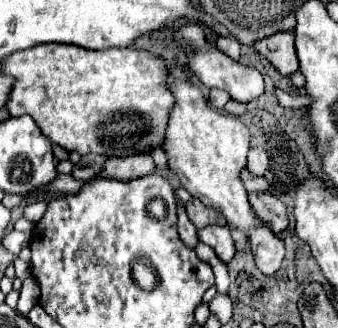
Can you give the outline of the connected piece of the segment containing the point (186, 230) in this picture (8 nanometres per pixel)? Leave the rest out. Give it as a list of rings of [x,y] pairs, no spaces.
[[[177,200],[179,208],[177,208],[177,216],[179,216],[179,236],[183,242],[187,242],[191,248],[195,248],[195,244],[199,242],[197,240],[197,230],[195,226],[191,224],[191,220],[187,218],[187,212],[185,212],[185,206],[181,200]]]

